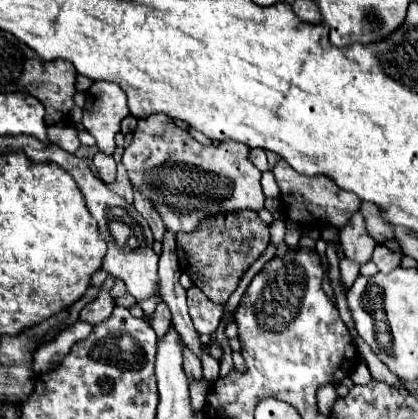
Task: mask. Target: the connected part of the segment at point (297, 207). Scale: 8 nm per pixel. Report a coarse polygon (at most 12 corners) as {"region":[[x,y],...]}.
{"region":[[283,159],[273,175],[295,223],[345,227],[357,195],[329,177],[299,175]]}

